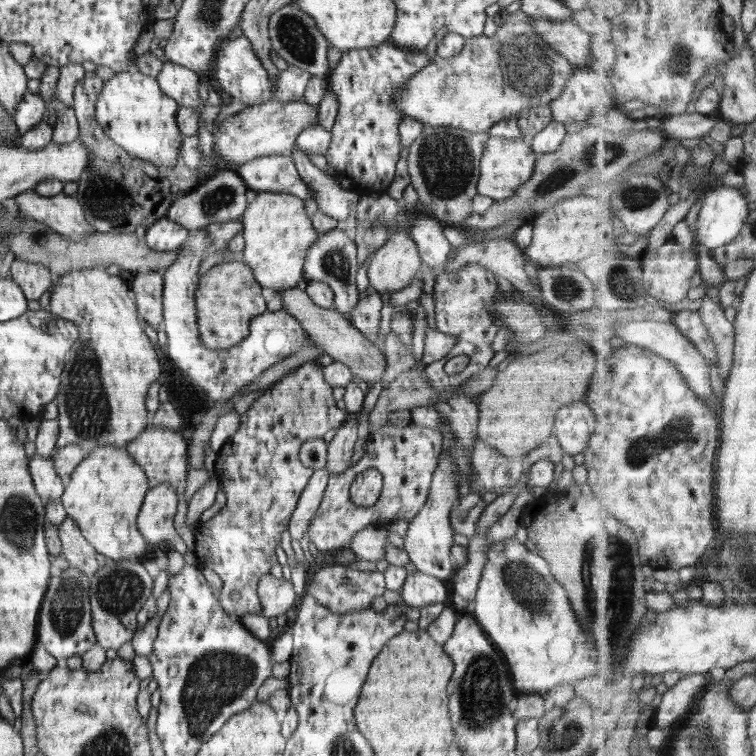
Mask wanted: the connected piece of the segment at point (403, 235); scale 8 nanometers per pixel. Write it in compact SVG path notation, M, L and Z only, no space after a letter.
M398 231L376 251L367 270L369 283L380 293L395 293L420 273L417 244L407 231Z

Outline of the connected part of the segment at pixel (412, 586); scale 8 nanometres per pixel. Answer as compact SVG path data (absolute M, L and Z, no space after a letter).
M417 571L407 574L401 596L404 603L414 608L424 608L432 603L442 603L446 600L445 581L435 576Z

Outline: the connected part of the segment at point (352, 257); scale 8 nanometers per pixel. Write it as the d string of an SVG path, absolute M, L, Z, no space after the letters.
M335 227L328 232L320 233L318 240L314 241L308 251L303 266L304 278L298 282L297 287L306 289L307 281L318 281L328 284L334 293L334 309L347 316L352 307L358 303L358 284L355 280L358 268L357 244L352 241L344 230Z

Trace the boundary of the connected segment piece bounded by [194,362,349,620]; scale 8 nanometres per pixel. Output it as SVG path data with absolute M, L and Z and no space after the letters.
M314 362L302 364L271 387L251 397L248 401L250 408L239 416L237 432L217 452L213 472L224 488L222 492L226 504L208 521L198 523L194 532L194 553L201 567L214 570L222 579L223 587L218 599L232 620L246 613L263 614L264 608L257 595L261 589L260 582L264 576L269 577L270 568L278 563L276 546L282 532L289 526L292 513L314 471L300 462L300 445L307 440L323 438L332 429L337 433L349 415L336 406L333 387L324 382L322 370L324 368L319 369Z

